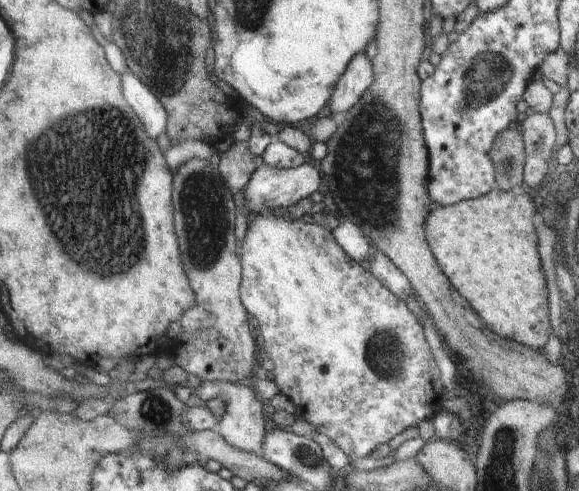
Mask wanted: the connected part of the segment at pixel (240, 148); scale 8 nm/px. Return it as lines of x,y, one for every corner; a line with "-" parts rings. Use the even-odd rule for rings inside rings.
234,143
220,158
218,172
227,186
234,192
241,192
253,178
257,165
246,143

